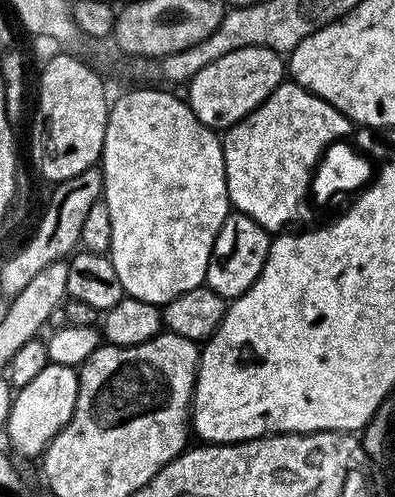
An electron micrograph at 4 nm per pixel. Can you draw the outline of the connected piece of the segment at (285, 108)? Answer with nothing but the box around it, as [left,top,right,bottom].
[221,83,352,231]

